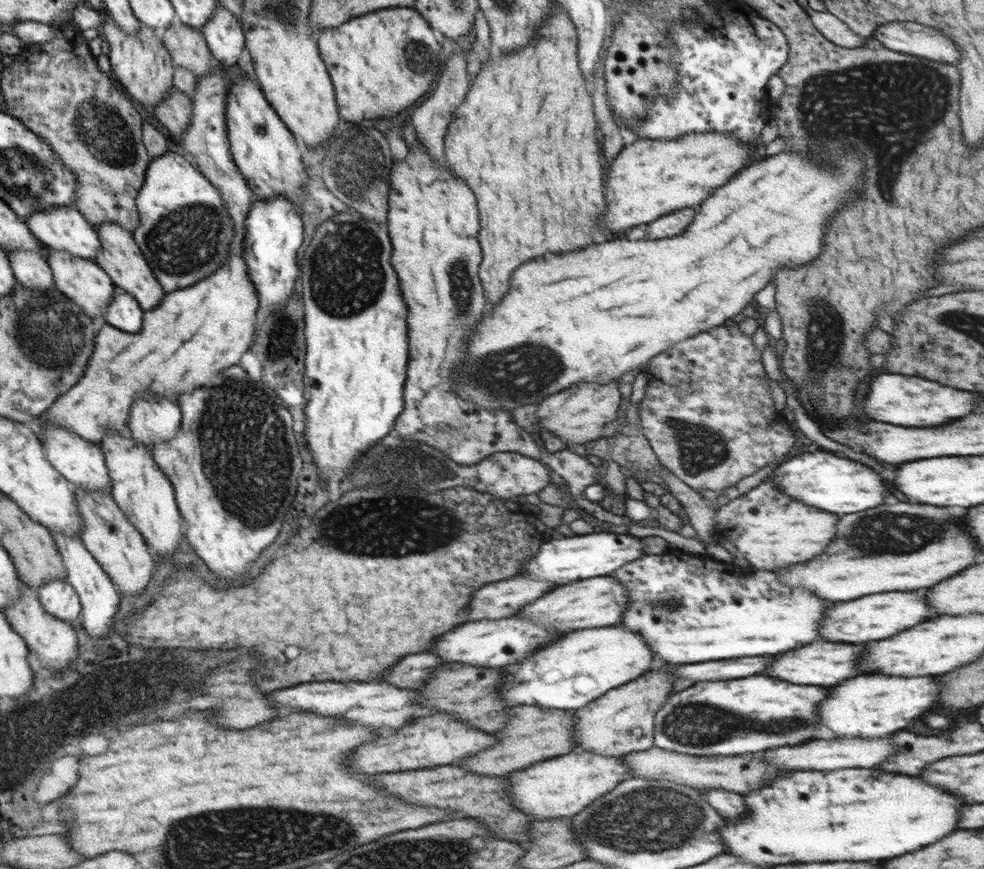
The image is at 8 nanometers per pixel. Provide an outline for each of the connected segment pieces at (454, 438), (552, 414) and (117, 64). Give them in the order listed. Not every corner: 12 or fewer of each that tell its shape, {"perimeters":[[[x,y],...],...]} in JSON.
{"perimeters":[[[418,139],[386,228],[410,332],[400,438],[460,466],[532,438],[455,392],[486,308],[474,194]],[[619,379],[546,397],[540,429],[562,443],[602,438],[618,421]],[[152,27],[100,30],[111,72],[135,101],[156,109],[176,65]]]}

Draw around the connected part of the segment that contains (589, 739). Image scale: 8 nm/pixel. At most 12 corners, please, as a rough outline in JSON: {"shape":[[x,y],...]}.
{"shape":[[656,669],[575,709],[576,752],[655,745],[676,679]]}

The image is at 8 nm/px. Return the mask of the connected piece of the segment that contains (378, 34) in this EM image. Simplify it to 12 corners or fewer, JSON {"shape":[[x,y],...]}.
{"shape":[[410,7],[322,27],[316,41],[350,122],[428,92],[440,48]]}

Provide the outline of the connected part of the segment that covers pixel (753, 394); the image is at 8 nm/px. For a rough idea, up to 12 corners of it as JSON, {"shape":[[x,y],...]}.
{"shape":[[738,324],[654,356],[658,462],[722,493],[797,440]]}

